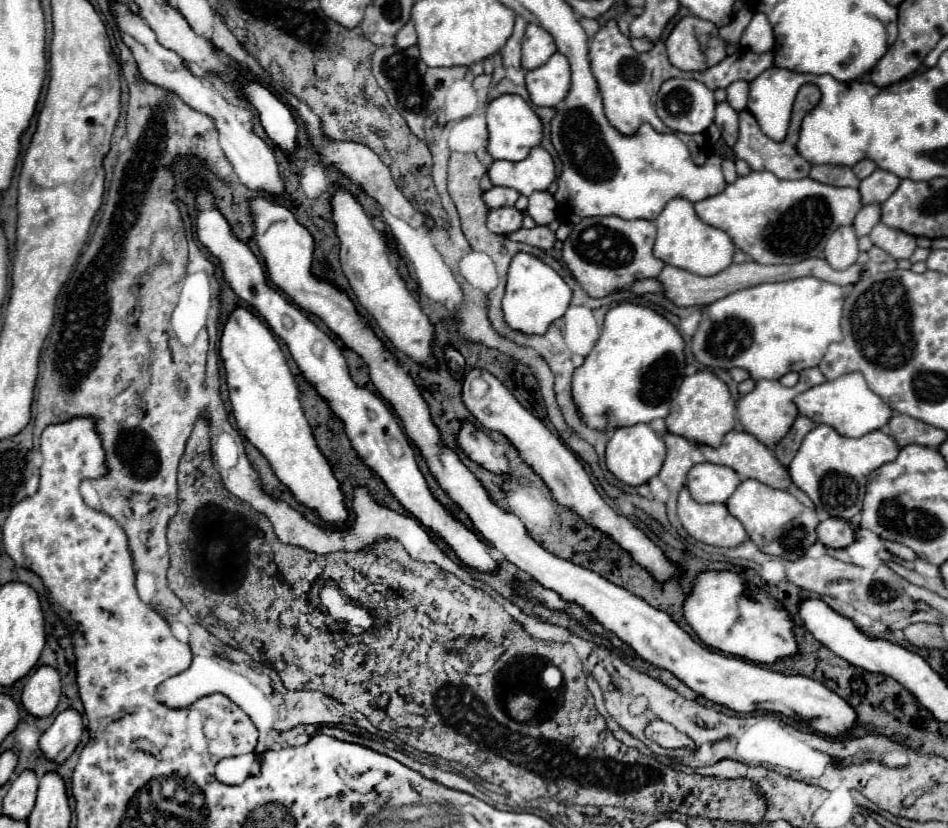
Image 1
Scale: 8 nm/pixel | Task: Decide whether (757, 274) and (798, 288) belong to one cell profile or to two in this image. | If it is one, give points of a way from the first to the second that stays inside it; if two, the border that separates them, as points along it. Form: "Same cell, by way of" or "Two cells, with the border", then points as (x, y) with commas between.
Two cells, with the border (705, 306), (736, 291), (754, 287), (754, 285), (789, 281), (807, 276), (814, 276), (841, 286), (853, 285)

